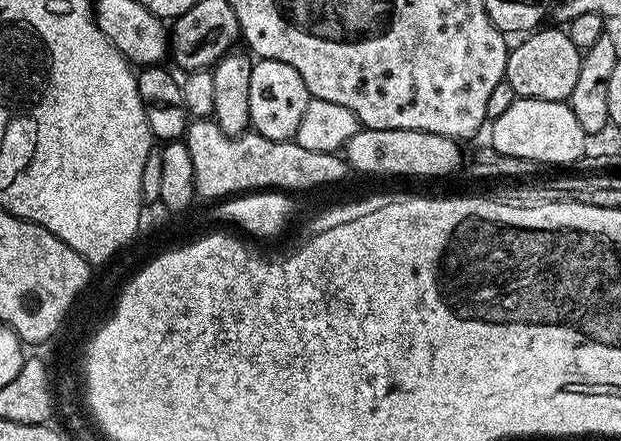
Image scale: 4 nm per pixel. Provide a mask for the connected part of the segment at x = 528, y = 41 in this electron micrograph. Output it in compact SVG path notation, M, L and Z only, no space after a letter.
M541 27L527 34L523 39L517 40L520 41L517 45L513 44L509 48L504 80L510 83L510 87L516 92L517 97L567 102L569 95L574 91L574 82L578 79L582 51L578 47L574 47L574 43L570 43L570 35L563 28L548 28Z

